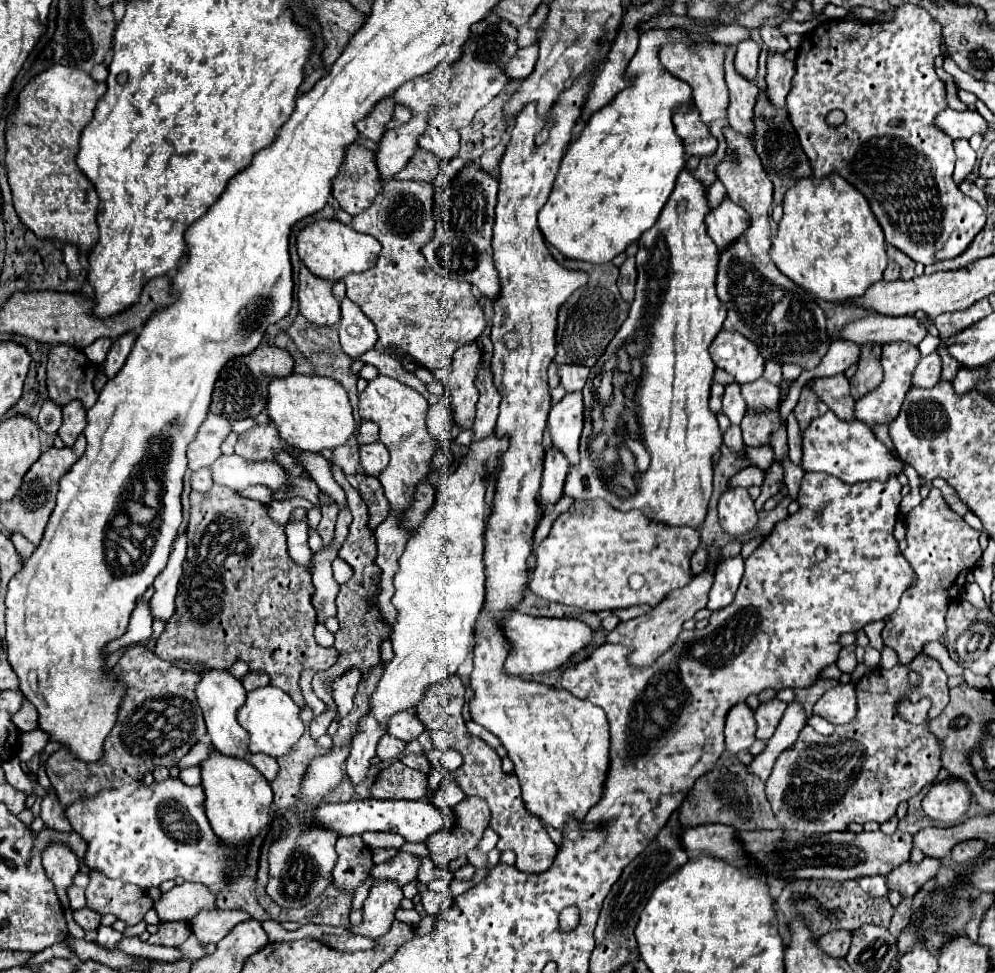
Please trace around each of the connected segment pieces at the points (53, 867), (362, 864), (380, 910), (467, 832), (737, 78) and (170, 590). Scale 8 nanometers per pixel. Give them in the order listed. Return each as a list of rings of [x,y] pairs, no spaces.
[[[51,845],[43,851],[43,867],[49,881],[55,885],[55,893],[63,907],[69,907],[67,889],[73,885],[73,877],[79,873],[81,863],[77,855],[65,845]]]
[[[339,837],[337,841],[339,861],[333,869],[333,883],[341,889],[355,891],[355,887],[367,877],[373,867],[371,849],[361,837]]]
[[[381,881],[381,885],[373,885],[369,897],[363,903],[363,925],[347,930],[371,939],[387,933],[395,919],[393,915],[401,899],[403,899],[401,885],[393,885],[393,881]]]
[[[465,797],[455,807],[457,821],[453,829],[441,829],[425,843],[431,851],[431,859],[437,863],[437,869],[447,869],[453,859],[463,855],[467,849],[475,847],[489,827],[489,807],[481,797]]]
[[[735,47],[729,49],[727,57],[725,57],[725,81],[729,87],[729,95],[731,95],[731,103],[729,103],[729,125],[733,129],[737,129],[739,133],[743,133],[745,137],[753,139],[753,117],[755,117],[755,103],[759,97],[759,91],[755,87],[755,83],[743,79],[741,75],[737,75],[735,67],[733,67],[733,55],[735,55]]]
[[[181,533],[173,543],[173,553],[169,555],[167,567],[161,571],[161,575],[153,583],[155,593],[149,601],[153,619],[167,621],[175,611],[175,595],[177,595],[177,585],[179,585],[185,553],[187,553],[187,535]]]

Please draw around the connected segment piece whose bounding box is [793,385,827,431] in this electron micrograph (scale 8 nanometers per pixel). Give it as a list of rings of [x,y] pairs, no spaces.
[[[805,385],[805,387],[801,389],[799,403],[797,403],[797,407],[793,409],[793,415],[797,417],[801,431],[803,431],[803,427],[805,427],[809,421],[813,421],[813,417],[821,417],[821,415],[827,411],[825,403],[823,403],[817,395],[813,395],[813,391],[807,389],[807,387],[809,387],[809,385]]]

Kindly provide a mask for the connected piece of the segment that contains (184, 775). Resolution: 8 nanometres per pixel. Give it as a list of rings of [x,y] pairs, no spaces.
[[[195,765],[193,769],[183,769],[179,773],[179,777],[187,783],[187,785],[199,785],[201,783],[201,767]]]

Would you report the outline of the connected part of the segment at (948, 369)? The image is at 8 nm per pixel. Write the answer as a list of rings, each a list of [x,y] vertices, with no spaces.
[[[939,345],[939,355],[941,355],[941,359],[943,359],[943,373],[941,373],[941,379],[953,379],[957,373],[959,373],[959,369],[963,367],[961,363],[957,363],[957,361],[953,361],[953,357],[949,357],[949,355],[945,355],[945,345]]]

